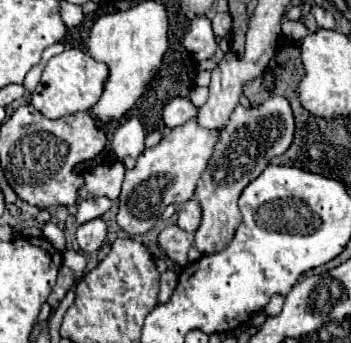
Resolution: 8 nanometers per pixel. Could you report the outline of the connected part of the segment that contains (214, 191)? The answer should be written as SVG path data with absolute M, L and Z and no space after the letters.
M272 94L258 106L238 106L228 126L220 132L220 140L214 146L212 158L200 182L196 186L196 200L202 206L202 222L196 230L196 248L202 254L212 254L222 250L234 236L240 224L238 198L242 190L256 180L272 158L284 154L294 138L294 116L288 100L284 96Z

